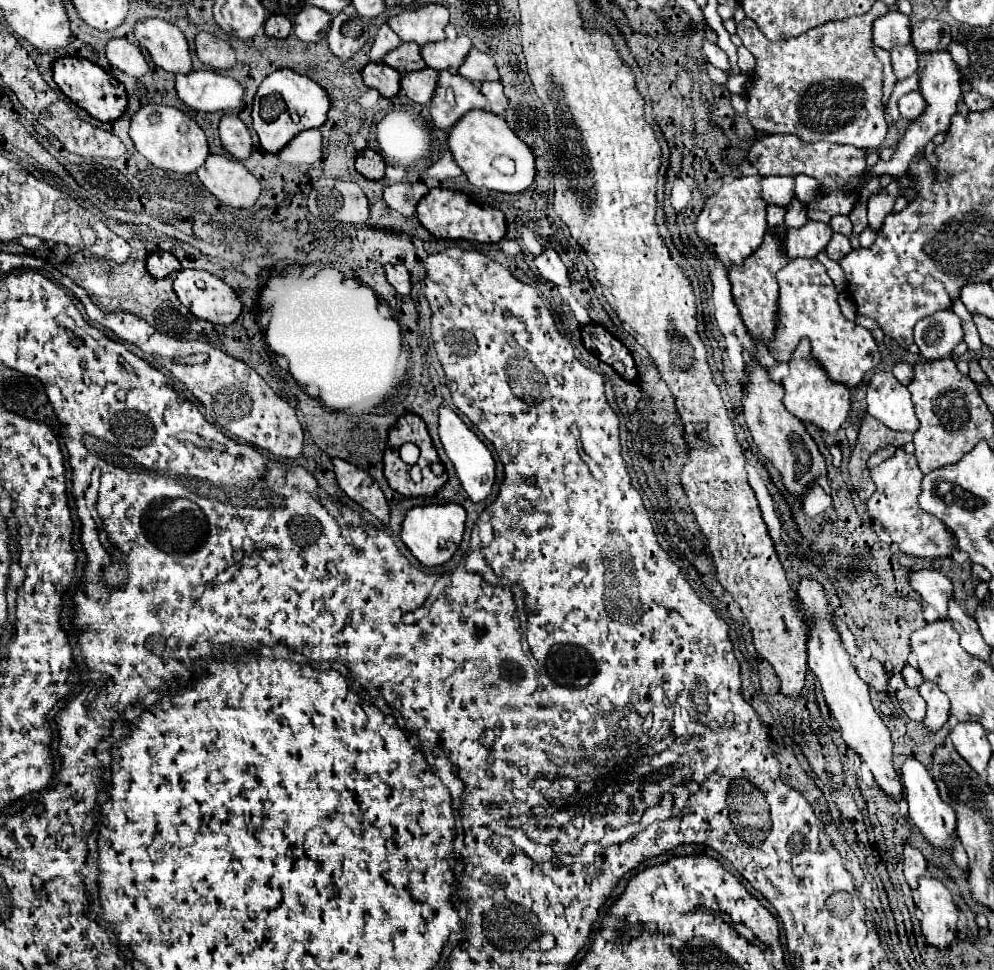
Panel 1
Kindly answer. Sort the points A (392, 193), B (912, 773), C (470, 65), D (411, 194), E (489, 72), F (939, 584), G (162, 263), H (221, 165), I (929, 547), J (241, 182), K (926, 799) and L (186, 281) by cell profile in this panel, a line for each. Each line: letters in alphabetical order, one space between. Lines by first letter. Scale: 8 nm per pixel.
A D
B K
C E
F
G
H J
I
L

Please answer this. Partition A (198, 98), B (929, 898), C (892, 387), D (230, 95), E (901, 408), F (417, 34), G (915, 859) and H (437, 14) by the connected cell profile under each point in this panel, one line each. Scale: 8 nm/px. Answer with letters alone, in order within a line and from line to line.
A D
B
C E
F H
G

